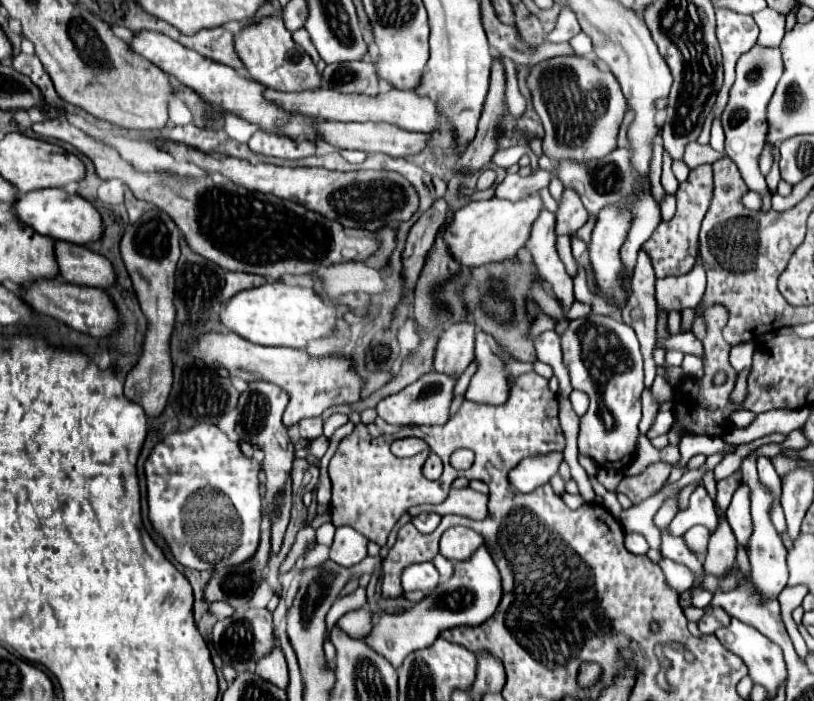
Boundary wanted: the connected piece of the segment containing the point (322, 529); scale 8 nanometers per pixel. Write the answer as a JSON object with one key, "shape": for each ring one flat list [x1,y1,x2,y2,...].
{"shape":[[327,522,327,524,319,526,319,528,317,528,317,532,315,532,315,536,317,536,317,544,331,546,331,542,333,542,333,534,335,534,335,526,333,526,331,522]]}

